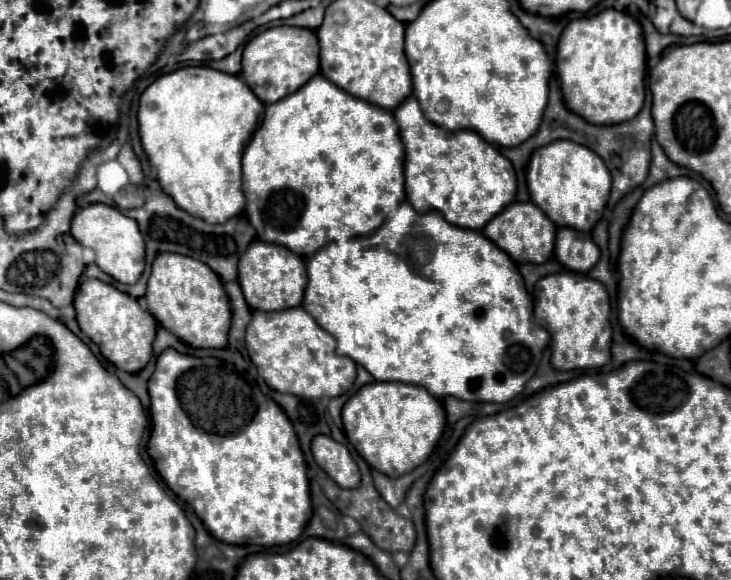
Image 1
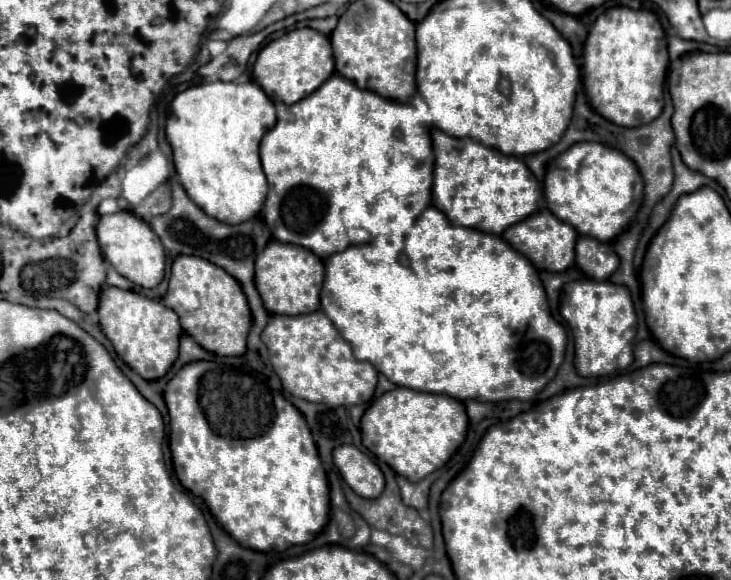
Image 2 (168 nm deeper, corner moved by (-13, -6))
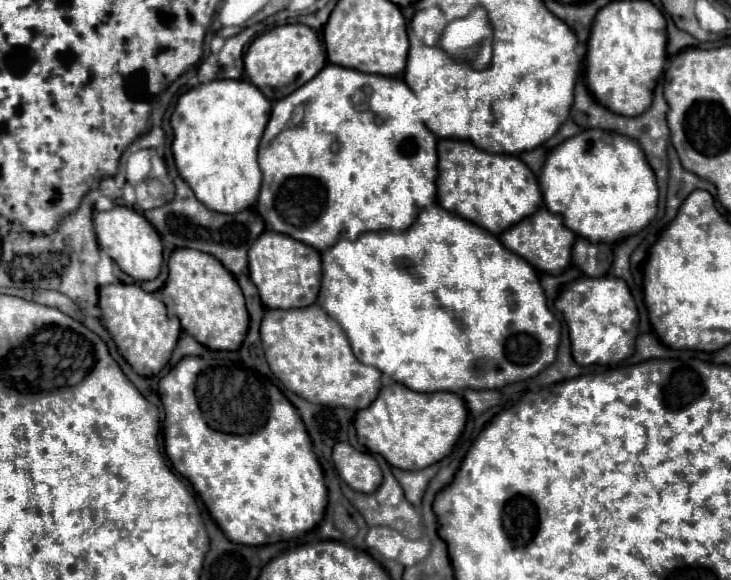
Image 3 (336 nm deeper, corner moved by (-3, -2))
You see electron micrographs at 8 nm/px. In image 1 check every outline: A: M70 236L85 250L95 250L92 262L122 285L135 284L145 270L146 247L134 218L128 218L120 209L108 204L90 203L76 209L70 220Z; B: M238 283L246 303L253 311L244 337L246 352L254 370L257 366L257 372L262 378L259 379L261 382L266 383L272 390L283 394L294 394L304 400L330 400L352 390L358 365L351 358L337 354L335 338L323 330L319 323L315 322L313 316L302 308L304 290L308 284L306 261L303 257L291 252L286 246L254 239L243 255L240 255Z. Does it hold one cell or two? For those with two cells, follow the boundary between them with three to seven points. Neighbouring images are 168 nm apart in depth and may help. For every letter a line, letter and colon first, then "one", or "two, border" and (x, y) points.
A: one
B: two, border (301, 306), (286, 307), (282, 310), (255, 310), (253, 312)

